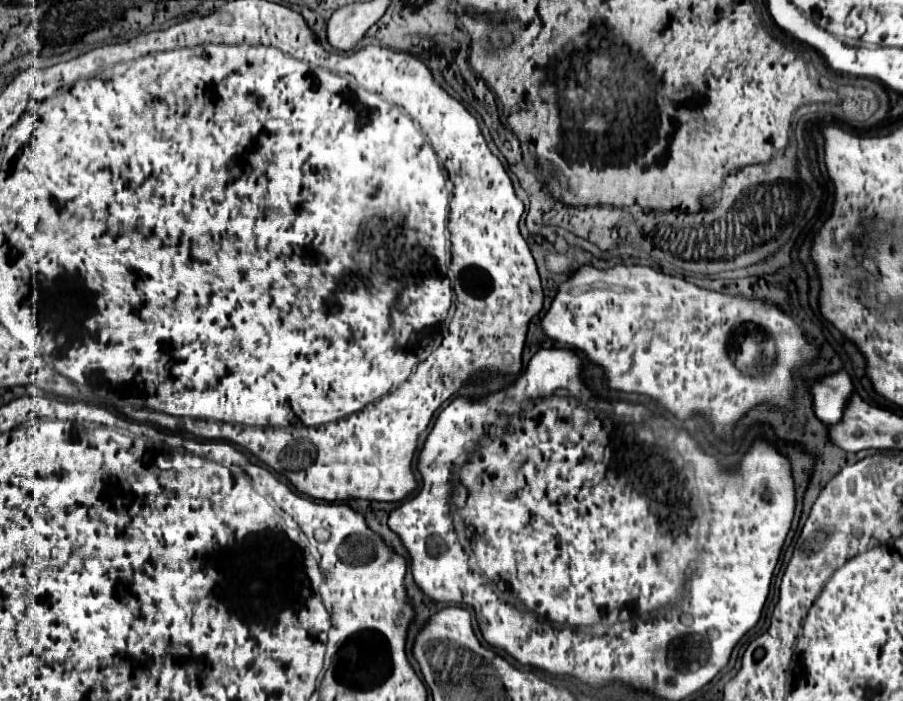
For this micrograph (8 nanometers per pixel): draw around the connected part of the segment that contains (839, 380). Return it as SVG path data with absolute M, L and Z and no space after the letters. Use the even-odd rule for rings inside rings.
M845 370L833 372L821 380L809 384L809 394L813 400L813 412L823 424L835 424L841 420L847 398L853 394L851 378Z

